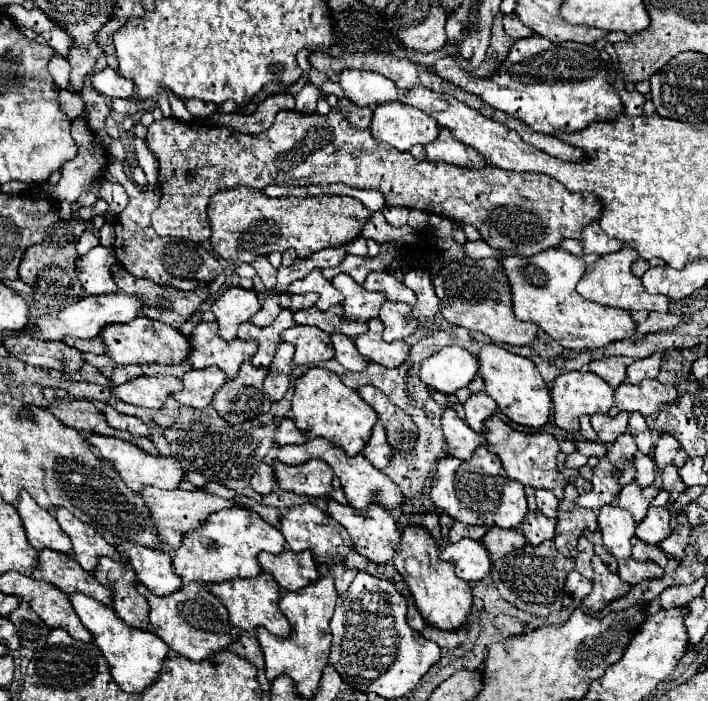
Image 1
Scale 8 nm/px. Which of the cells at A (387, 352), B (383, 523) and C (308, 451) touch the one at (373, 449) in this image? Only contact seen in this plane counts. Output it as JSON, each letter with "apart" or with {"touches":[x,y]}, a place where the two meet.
{"A":"apart","B":"apart","C":{"touches":[371,463]}}

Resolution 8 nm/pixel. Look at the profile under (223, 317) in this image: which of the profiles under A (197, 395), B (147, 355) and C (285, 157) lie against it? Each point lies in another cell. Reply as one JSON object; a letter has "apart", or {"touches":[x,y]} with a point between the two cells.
{"A":"apart","B":"apart","C":"apart"}

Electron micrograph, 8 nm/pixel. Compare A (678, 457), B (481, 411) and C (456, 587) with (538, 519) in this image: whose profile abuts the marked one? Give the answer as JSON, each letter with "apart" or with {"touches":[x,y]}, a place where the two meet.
{"A":"apart","B":"apart","C":"apart"}

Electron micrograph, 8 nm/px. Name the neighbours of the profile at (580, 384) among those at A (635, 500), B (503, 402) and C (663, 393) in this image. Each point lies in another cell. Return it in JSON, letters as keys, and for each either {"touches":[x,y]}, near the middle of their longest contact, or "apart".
{"A":"apart","B":{"touches":[550,399]},"C":{"touches":[612,400]}}

